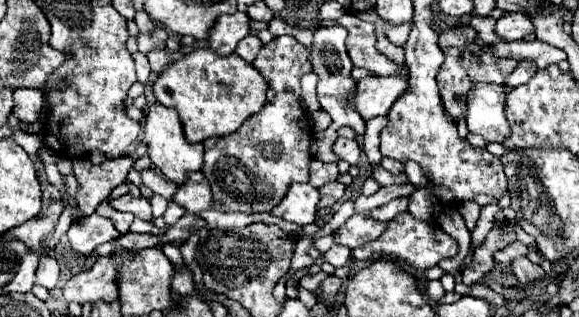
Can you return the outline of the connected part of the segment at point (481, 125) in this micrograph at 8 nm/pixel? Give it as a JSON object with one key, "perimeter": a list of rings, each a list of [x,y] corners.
{"perimeter":[[[475,84],[467,94],[467,126],[481,134],[487,142],[503,142],[509,138],[509,122],[505,118],[505,88],[499,84]]]}

